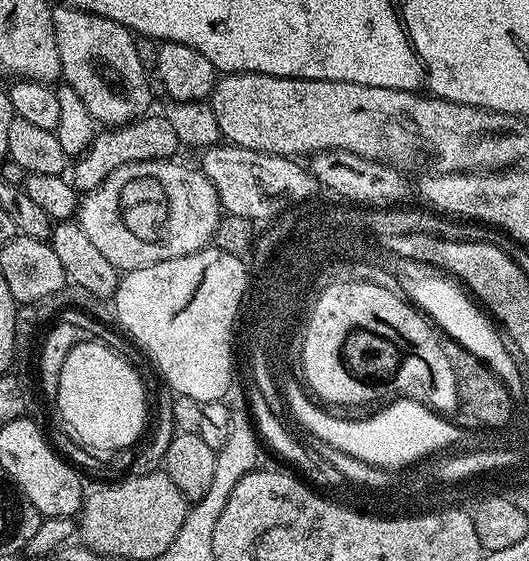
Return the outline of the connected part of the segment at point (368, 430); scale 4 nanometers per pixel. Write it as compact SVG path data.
M296 385L291 386L289 393L294 396L290 398L293 403L290 413L306 430L312 431L317 442L336 447L354 458L375 466L385 463L385 466L398 467L425 454L434 446L440 447L459 436L458 425L455 422L416 400L398 401L397 404L383 406L378 409L378 413L356 421L326 413L324 411L326 409L315 403L306 391L296 391Z

